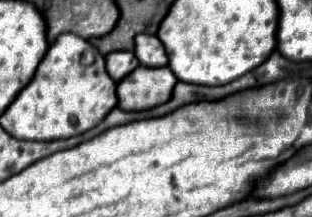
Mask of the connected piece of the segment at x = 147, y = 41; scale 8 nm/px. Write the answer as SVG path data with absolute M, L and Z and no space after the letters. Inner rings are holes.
M136 35L134 37L134 55L138 55L140 65L144 67L164 67L166 61L166 53L162 43L158 41L158 37L154 35Z

